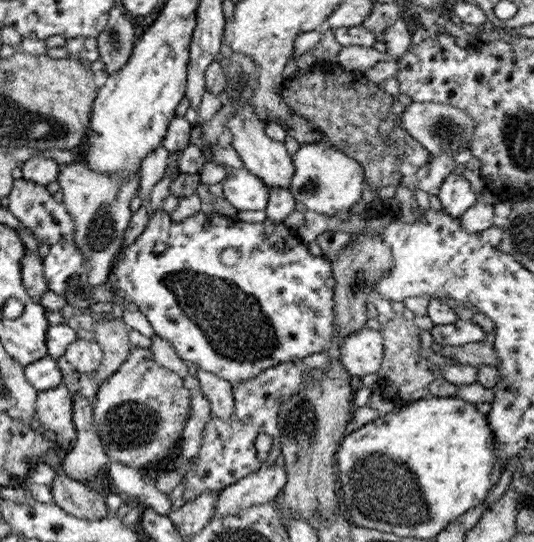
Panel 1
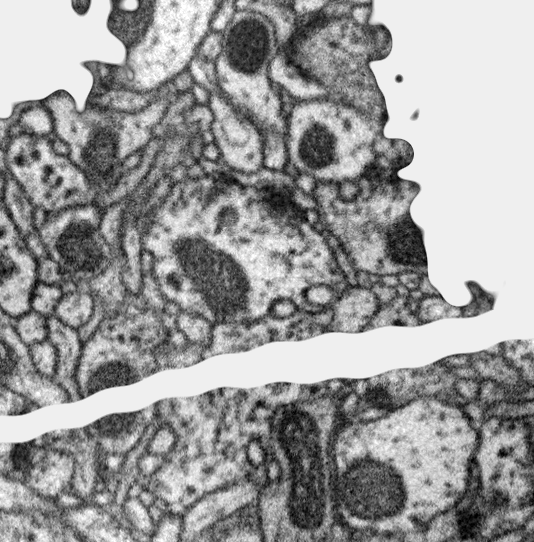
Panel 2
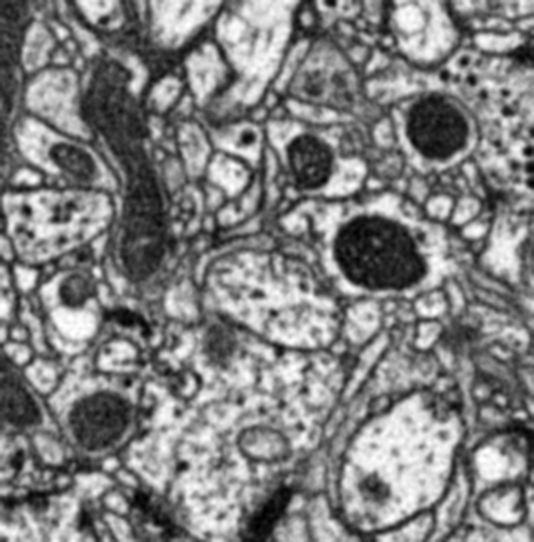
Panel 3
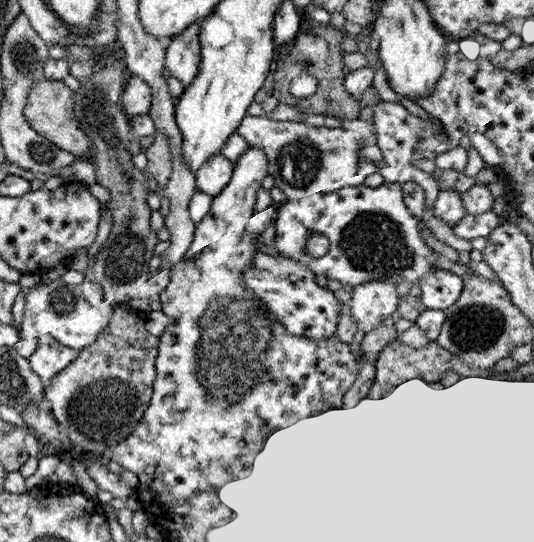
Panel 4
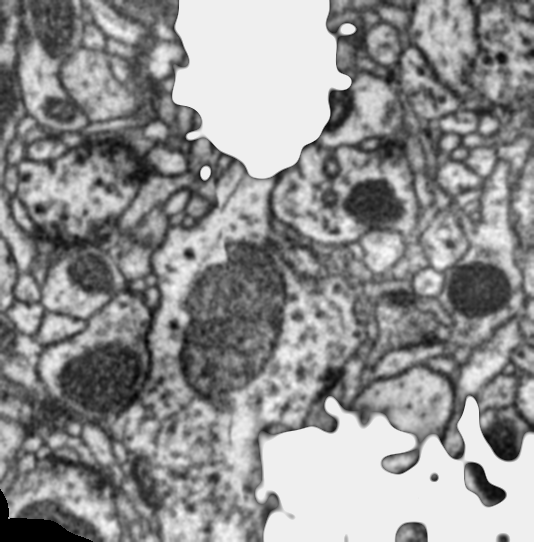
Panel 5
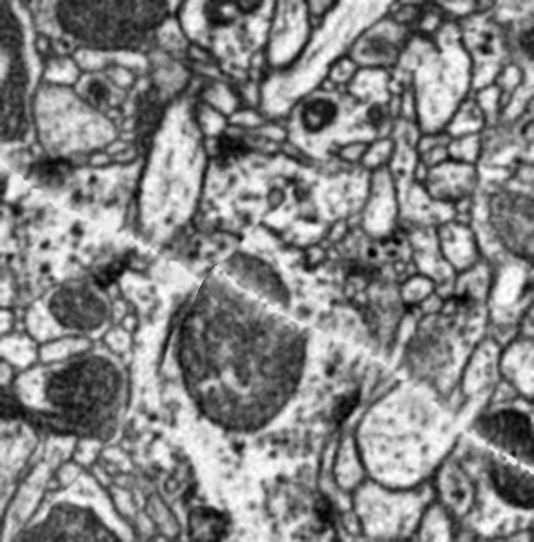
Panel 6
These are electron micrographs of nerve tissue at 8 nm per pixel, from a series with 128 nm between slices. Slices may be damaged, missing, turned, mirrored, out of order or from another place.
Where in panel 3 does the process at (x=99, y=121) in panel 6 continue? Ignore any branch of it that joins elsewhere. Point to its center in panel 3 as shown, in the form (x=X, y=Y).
(x=53, y=94)

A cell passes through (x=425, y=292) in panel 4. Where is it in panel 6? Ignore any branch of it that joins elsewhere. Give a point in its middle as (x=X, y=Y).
(x=457, y=242)

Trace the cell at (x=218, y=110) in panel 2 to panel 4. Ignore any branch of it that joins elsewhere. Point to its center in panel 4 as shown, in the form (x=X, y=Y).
(x=210, y=179)

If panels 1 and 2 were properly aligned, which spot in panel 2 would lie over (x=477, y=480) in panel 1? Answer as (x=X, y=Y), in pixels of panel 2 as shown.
(x=469, y=485)

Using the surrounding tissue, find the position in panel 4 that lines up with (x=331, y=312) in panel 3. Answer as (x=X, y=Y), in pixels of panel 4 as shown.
(x=342, y=306)

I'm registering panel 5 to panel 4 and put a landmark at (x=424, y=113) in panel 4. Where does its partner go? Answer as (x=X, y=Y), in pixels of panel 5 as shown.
(x=455, y=64)

